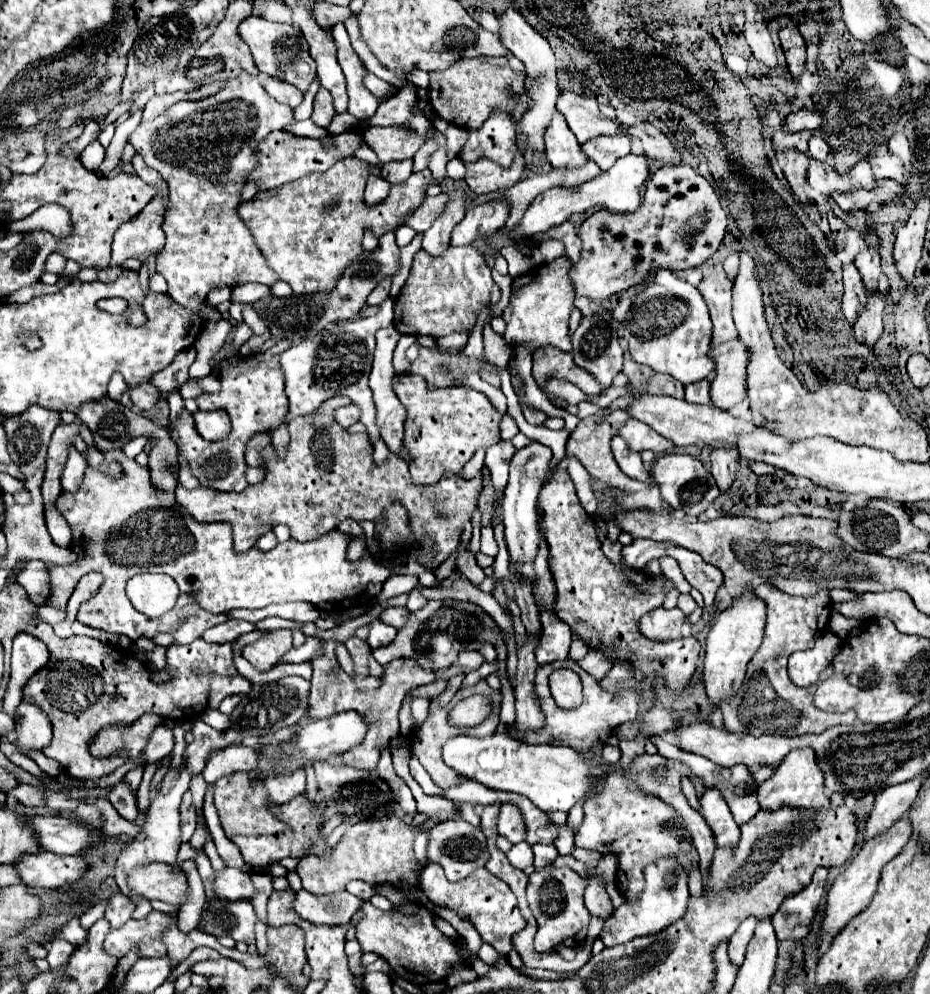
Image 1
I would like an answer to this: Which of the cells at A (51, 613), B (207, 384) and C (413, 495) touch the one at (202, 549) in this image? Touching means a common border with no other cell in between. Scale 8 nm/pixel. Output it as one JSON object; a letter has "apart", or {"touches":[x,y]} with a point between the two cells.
{"A":{"touches":[55,607]},"B":"apart","C":{"touches":[212,522]}}

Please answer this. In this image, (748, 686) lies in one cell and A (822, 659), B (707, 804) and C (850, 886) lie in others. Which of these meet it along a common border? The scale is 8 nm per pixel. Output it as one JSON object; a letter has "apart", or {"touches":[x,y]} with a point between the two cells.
{"A":{"touches":[797,651]},"B":"apart","C":"apart"}

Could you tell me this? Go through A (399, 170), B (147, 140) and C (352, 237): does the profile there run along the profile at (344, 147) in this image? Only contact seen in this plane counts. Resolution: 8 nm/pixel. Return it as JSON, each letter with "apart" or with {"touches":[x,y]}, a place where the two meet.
{"A":"apart","B":{"touches":[255,153]},"C":{"touches":[307,173]}}

